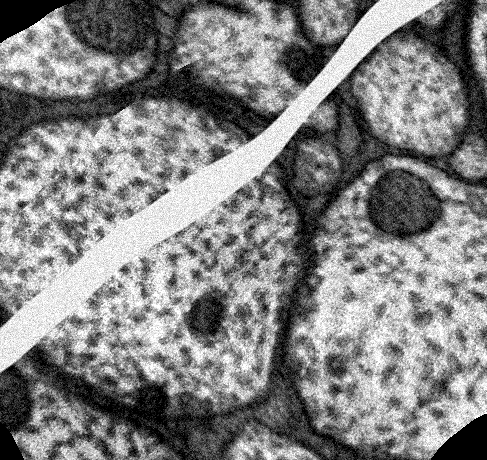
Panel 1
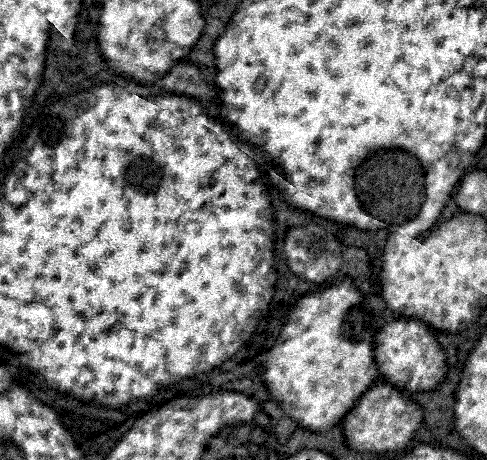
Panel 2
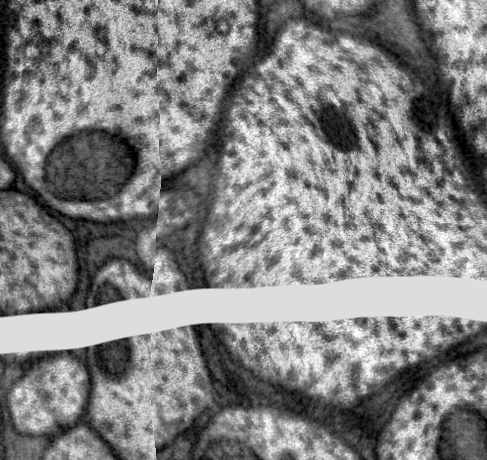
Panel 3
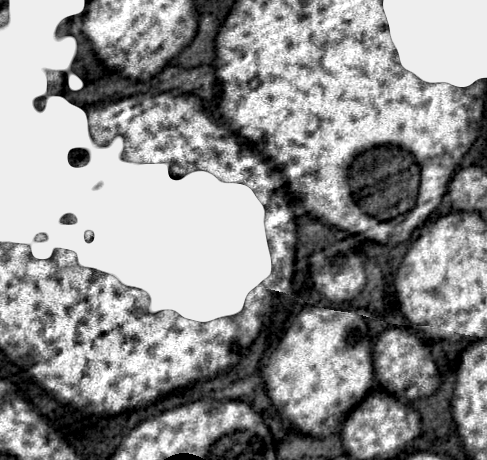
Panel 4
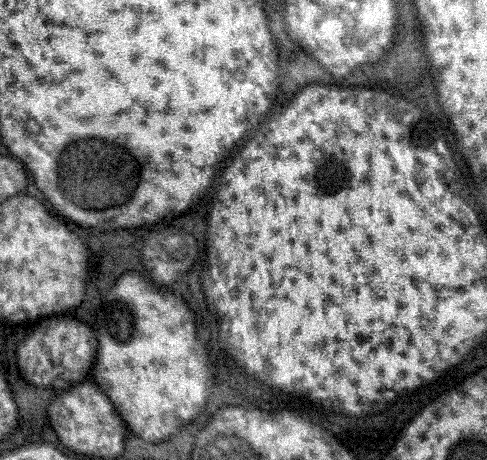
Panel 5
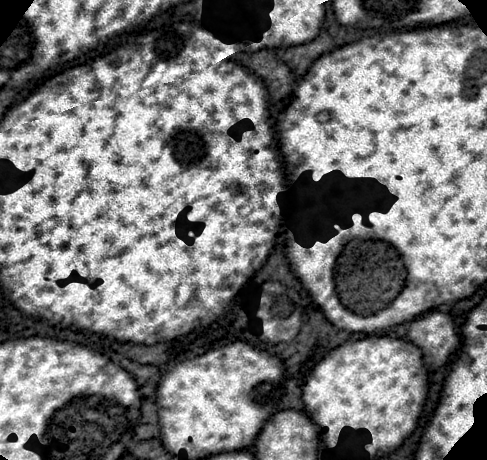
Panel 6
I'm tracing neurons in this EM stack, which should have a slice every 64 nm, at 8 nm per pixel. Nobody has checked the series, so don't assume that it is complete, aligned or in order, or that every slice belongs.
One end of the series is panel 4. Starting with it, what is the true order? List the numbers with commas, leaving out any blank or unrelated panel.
4, 6, 2, 1, 5, 3

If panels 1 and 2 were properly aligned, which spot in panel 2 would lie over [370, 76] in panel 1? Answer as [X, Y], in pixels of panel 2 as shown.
[411, 300]

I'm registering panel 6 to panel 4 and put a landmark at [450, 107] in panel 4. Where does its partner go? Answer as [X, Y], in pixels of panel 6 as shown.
[464, 255]

